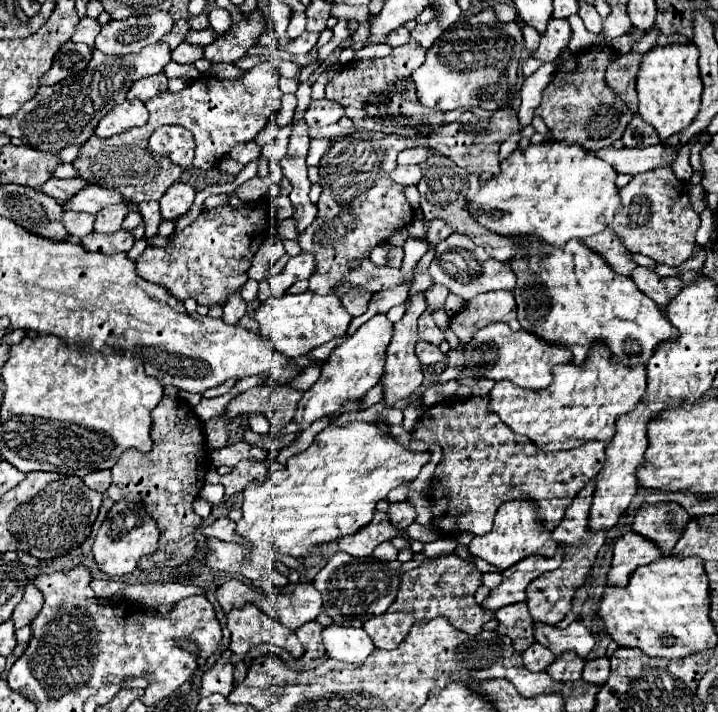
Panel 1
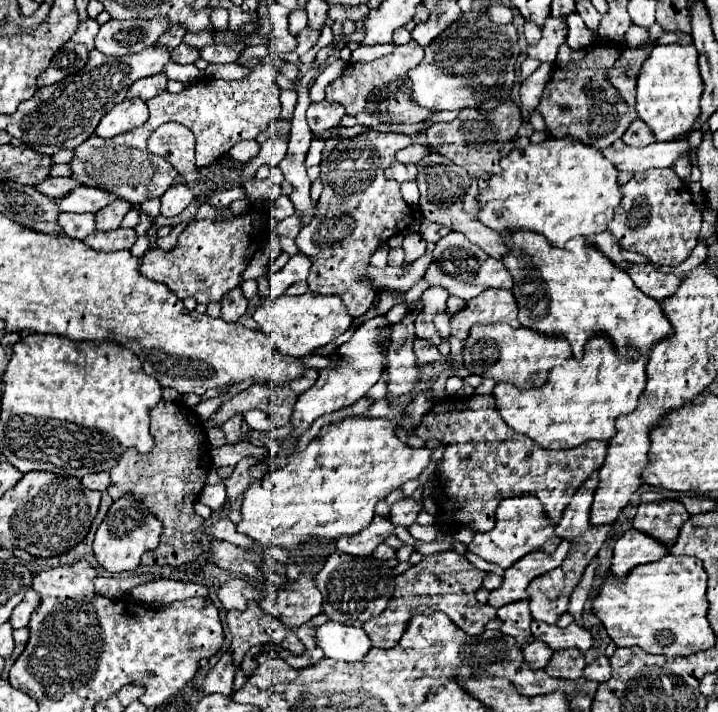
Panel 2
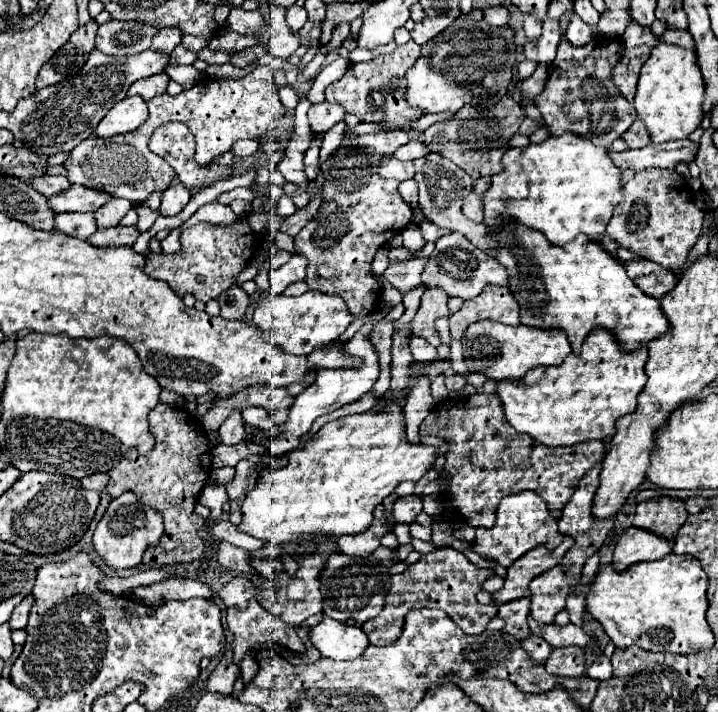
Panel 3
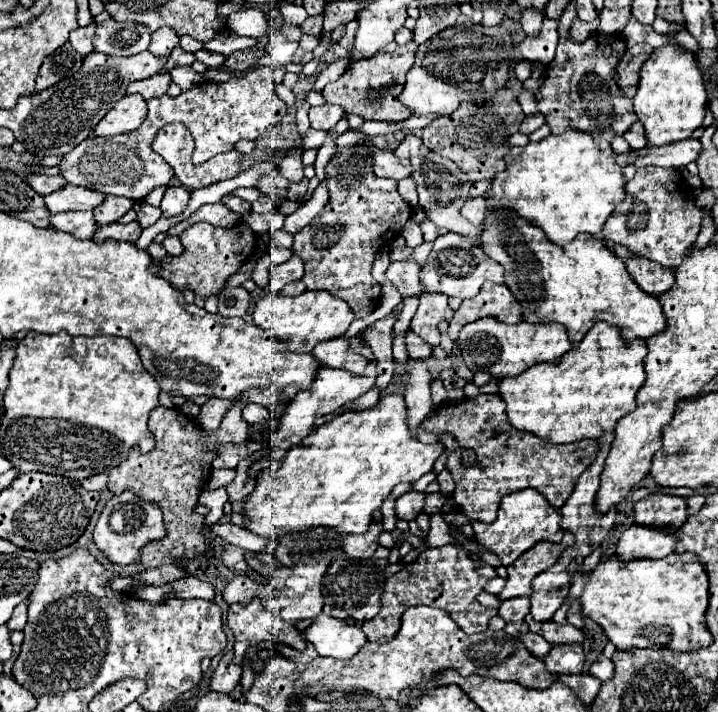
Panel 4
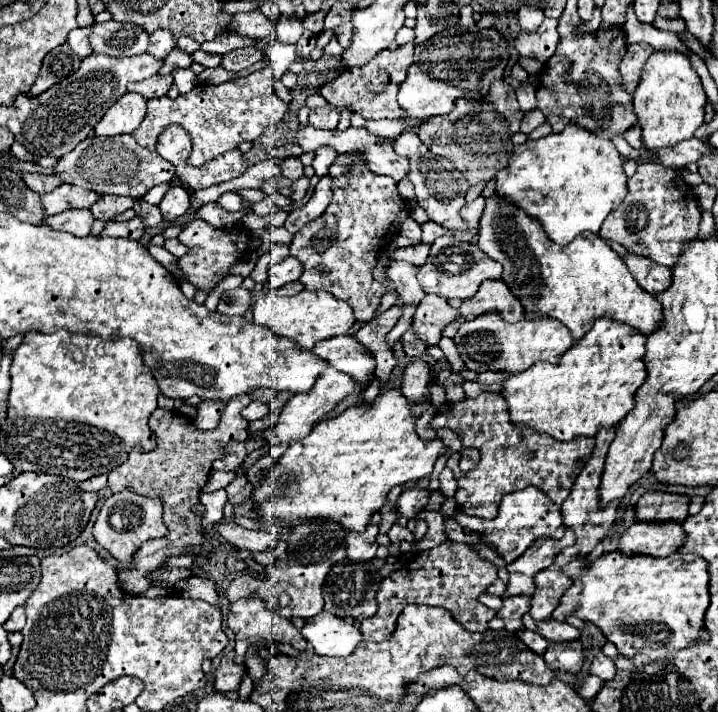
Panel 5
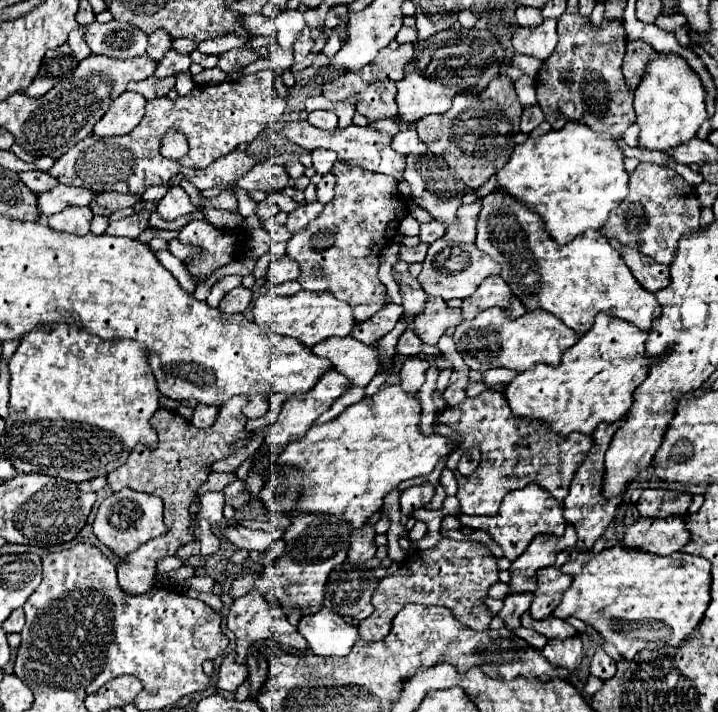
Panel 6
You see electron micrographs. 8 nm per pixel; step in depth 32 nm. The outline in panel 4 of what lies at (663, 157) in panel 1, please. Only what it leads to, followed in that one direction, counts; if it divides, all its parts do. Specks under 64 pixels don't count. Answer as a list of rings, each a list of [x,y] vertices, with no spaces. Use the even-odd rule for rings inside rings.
[[[680,140],[676,144],[666,146],[646,146],[642,150],[632,150],[626,154],[616,154],[616,162],[624,168],[628,164],[636,168],[644,166],[662,166],[662,168],[678,168],[694,162],[702,150],[698,140]]]

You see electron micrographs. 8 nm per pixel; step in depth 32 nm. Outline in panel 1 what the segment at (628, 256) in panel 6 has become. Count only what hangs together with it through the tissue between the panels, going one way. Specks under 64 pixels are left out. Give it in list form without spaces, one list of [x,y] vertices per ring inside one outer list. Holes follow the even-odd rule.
[[[638,266],[636,276],[632,276],[632,280],[636,282],[638,290],[642,290],[646,296],[650,296],[658,304],[658,308],[662,312],[666,312],[666,306],[670,304],[670,300],[684,286],[684,282],[678,276],[674,276],[674,278],[662,278],[656,272],[652,272],[648,268],[642,268],[642,266]]]

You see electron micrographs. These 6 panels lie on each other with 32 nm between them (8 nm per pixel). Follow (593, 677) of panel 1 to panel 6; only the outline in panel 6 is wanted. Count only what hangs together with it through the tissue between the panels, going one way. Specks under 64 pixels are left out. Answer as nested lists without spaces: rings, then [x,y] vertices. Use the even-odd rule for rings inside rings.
[[[598,648],[598,652],[592,658],[592,664],[590,664],[590,674],[598,676],[600,680],[608,680],[616,674],[616,662],[602,648]]]

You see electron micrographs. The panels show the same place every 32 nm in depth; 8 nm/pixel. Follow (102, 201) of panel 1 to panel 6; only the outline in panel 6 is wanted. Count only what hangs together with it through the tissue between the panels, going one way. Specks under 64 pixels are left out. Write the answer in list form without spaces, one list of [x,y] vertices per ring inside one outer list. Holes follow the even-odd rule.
[[[58,184],[54,190],[48,190],[38,196],[38,208],[42,216],[52,216],[68,206],[90,206],[94,198],[96,194],[86,188]]]

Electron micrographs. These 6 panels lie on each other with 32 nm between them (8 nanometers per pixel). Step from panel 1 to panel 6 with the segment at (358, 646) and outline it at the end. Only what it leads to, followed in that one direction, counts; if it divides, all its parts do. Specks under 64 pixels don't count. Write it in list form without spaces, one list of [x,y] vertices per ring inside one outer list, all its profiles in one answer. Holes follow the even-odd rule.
[[[322,608],[318,614],[312,616],[302,616],[298,630],[308,640],[312,652],[320,656],[346,656],[352,650],[352,646],[360,640],[358,628],[348,624],[342,616],[336,616],[336,612],[328,612],[328,608]]]

